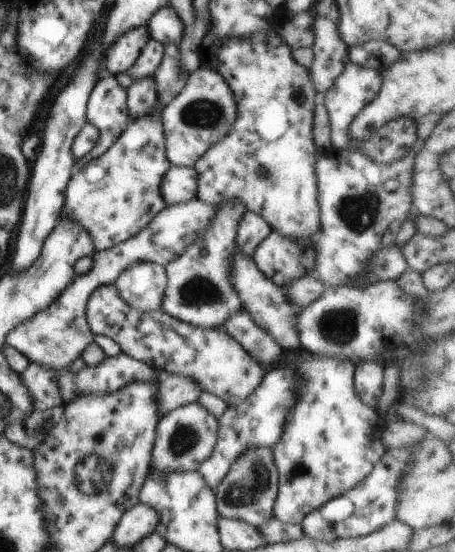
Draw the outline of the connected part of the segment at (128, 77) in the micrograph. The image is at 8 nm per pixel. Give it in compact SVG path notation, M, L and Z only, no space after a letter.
M149 39L136 63L127 71L115 75L118 83L127 91L135 82L154 77L158 66L162 63L165 45L155 39Z

